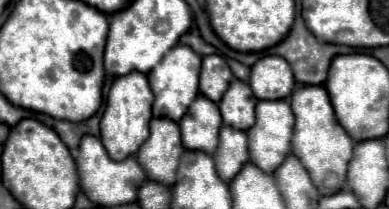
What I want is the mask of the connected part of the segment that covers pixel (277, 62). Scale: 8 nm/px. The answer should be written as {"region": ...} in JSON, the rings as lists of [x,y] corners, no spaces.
{"region":[[[264,56],[252,66],[248,84],[258,100],[282,100],[292,94],[294,76],[282,56]]]}

